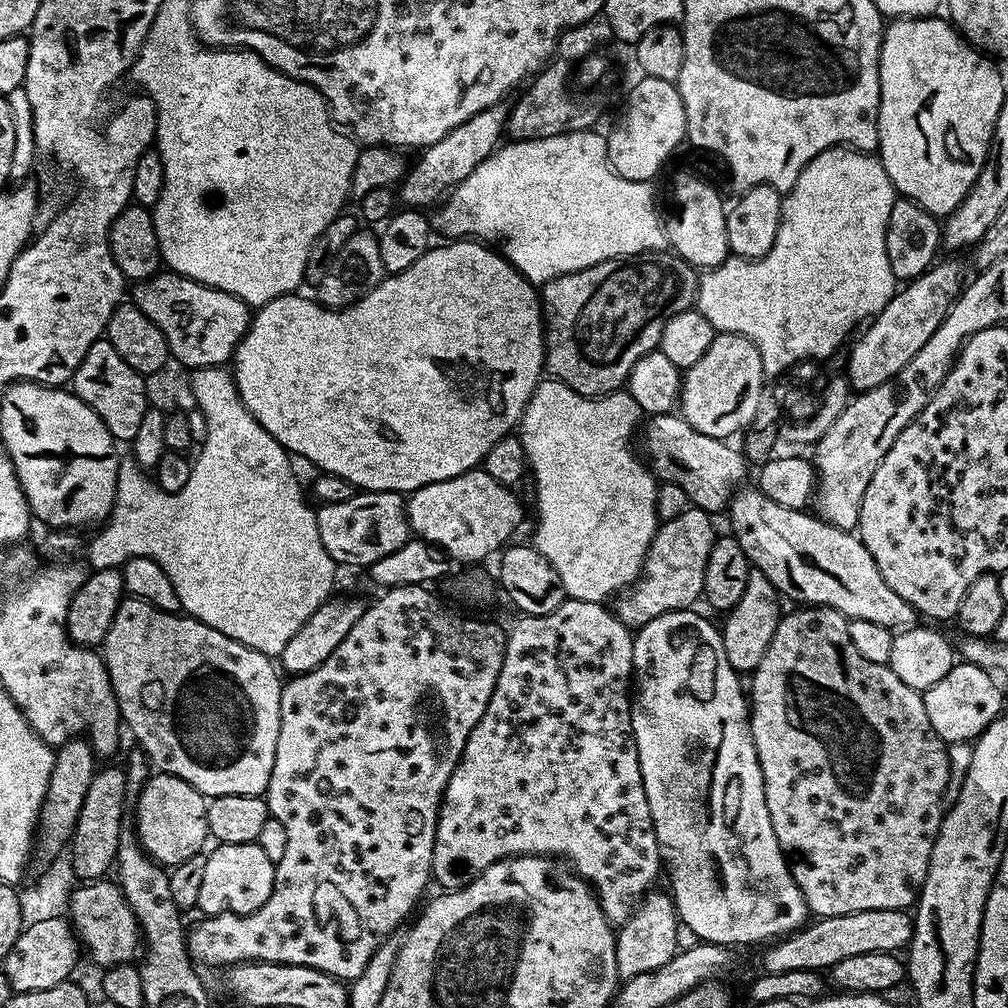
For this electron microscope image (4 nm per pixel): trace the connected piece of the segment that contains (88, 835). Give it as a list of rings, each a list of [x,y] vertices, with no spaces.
[[[101,767],[94,772],[76,825],[71,830],[70,853],[77,881],[99,880],[113,871],[118,854],[118,838],[122,829],[126,827],[124,799],[129,799],[129,796],[128,773],[123,767]]]

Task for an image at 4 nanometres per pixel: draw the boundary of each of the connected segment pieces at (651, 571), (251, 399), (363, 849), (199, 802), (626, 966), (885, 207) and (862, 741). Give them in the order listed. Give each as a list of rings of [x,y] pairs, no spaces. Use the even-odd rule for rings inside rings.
[[[689,506],[672,521],[663,522],[657,527],[640,579],[614,604],[616,616],[629,630],[639,630],[646,622],[667,612],[691,609],[695,605],[692,603],[703,597],[706,562],[718,539],[718,532],[712,529],[712,522],[713,517],[707,512]]]
[[[456,238],[451,242],[444,242],[441,248],[436,246],[429,247],[428,253],[421,258],[418,264],[410,266],[406,270],[395,274],[385,275],[384,281],[378,286],[374,286],[374,290],[370,290],[370,294],[363,296],[357,304],[351,304],[348,308],[334,309],[326,308],[323,304],[315,299],[300,296],[301,294],[293,294],[290,296],[279,296],[274,298],[268,304],[261,304],[255,309],[254,315],[251,317],[251,325],[248,332],[245,333],[243,339],[240,340],[239,346],[236,348],[234,357],[234,375],[236,377],[236,389],[242,398],[242,402],[246,406],[246,410],[250,410],[250,414],[254,414],[254,418],[258,418],[258,422],[262,426],[262,430],[269,432],[280,445],[283,446],[293,457],[301,456],[304,460],[309,460],[314,467],[320,468],[321,473],[329,472],[338,478],[342,478],[346,482],[350,482],[353,489],[363,490],[366,492],[398,492],[401,494],[411,494],[418,491],[427,484],[434,483],[439,480],[454,479],[455,476],[462,475],[472,469],[479,469],[484,463],[484,456],[490,449],[497,444],[504,436],[509,435],[519,425],[520,418],[523,416],[528,399],[536,392],[536,386],[540,383],[545,375],[544,354],[546,351],[546,329],[544,326],[544,313],[542,311],[542,296],[538,291],[537,285],[532,284],[510,263],[499,251],[493,250],[489,245],[483,242],[477,242],[471,238]]]
[[[419,584],[390,588],[383,595],[381,600],[365,607],[354,630],[350,630],[350,634],[342,638],[342,642],[338,642],[338,650],[334,650],[334,654],[330,654],[330,658],[326,658],[322,666],[303,672],[301,676],[292,676],[289,684],[287,681],[281,687],[278,746],[266,793],[269,817],[282,822],[282,827],[286,830],[286,854],[282,854],[282,858],[276,863],[280,880],[274,878],[270,898],[266,898],[266,902],[262,902],[262,906],[249,916],[223,912],[217,916],[204,916],[193,928],[191,925],[187,929],[188,952],[197,965],[209,964],[212,968],[224,970],[233,964],[249,962],[297,964],[322,970],[342,982],[351,982],[358,978],[358,974],[362,974],[362,970],[366,970],[366,962],[370,962],[380,943],[389,939],[395,933],[392,931],[408,915],[411,917],[414,909],[421,903],[420,895],[432,880],[432,855],[436,845],[440,803],[460,756],[464,753],[466,742],[496,689],[498,674],[504,661],[506,632],[488,620],[471,620],[468,616],[451,612],[447,608],[449,605],[439,595],[436,597],[432,590]]]
[[[152,774],[138,793],[134,831],[144,851],[161,866],[175,866],[197,855],[209,839],[206,826],[208,800],[194,786],[177,776]]]
[[[653,890],[636,907],[636,912],[623,924],[616,934],[616,957],[621,981],[630,980],[636,974],[646,974],[646,970],[658,970],[674,958],[679,949],[677,929],[680,917],[676,914],[676,904],[667,891]]]
[[[847,146],[826,149],[809,162],[798,182],[783,197],[778,234],[768,253],[757,260],[729,255],[718,267],[707,269],[699,277],[696,286],[699,312],[712,328],[727,329],[728,288],[736,292],[732,300],[737,308],[735,327],[764,354],[765,377],[779,378],[795,364],[824,362],[827,356],[835,354],[836,347],[859,320],[877,316],[892,301],[894,277],[884,249],[890,210],[894,210],[896,199],[896,187],[875,155]]]
[[[800,606],[797,612],[781,615],[780,625],[774,630],[774,638],[768,647],[768,655],[762,658],[755,672],[751,673],[750,723],[756,757],[764,779],[766,810],[770,810],[770,826],[778,838],[778,846],[786,853],[792,877],[802,890],[804,901],[813,917],[858,914],[862,910],[908,910],[918,899],[918,890],[924,885],[926,870],[930,866],[930,854],[946,811],[944,791],[948,781],[948,750],[944,741],[934,734],[930,718],[926,718],[926,706],[921,693],[916,692],[886,664],[869,662],[858,654],[854,642],[850,642],[848,620],[832,608]]]

